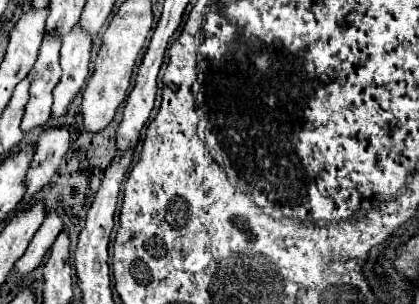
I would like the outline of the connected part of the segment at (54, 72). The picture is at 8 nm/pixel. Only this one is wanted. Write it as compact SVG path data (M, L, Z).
M46 33L38 59L28 73L30 79L30 99L26 103L26 113L22 119L22 131L30 133L50 121L52 109L52 89L58 85L60 69L60 45L62 39L56 33Z

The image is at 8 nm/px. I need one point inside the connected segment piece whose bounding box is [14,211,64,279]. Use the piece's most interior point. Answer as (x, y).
(46, 235)

